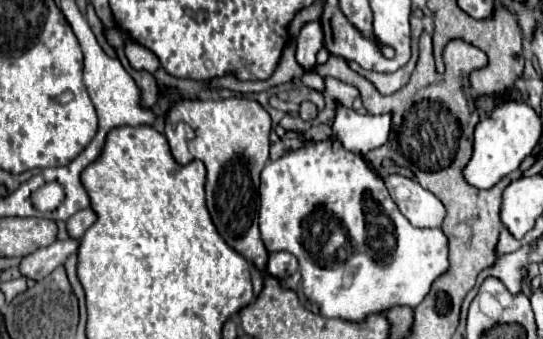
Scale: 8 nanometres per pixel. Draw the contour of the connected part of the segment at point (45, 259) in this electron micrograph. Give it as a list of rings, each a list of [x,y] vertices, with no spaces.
[[[77,238],[55,240],[51,246],[45,246],[45,248],[35,250],[33,254],[27,254],[19,264],[19,272],[25,278],[41,280],[49,276],[57,266],[61,266],[71,254],[75,254],[77,248],[79,248]]]

